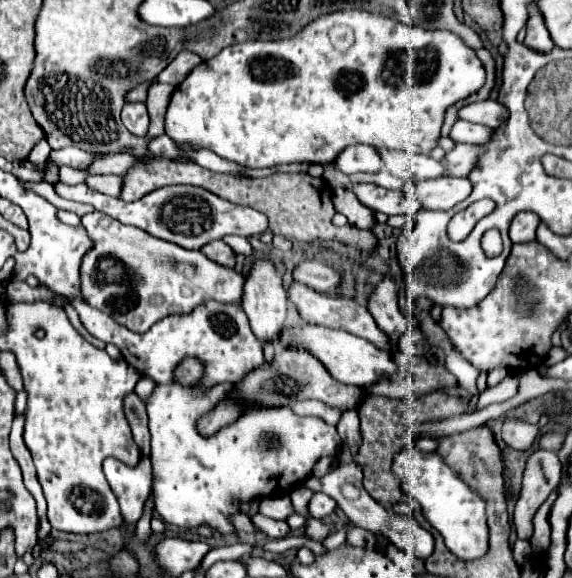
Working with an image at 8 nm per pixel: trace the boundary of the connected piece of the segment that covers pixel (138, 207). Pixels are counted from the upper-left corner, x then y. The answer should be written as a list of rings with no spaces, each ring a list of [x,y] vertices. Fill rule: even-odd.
[[[55,183],[55,193],[65,197],[65,199],[73,199],[79,203],[89,203],[93,205],[97,211],[111,215],[113,219],[127,223],[127,225],[135,225],[147,233],[151,233],[153,237],[159,237],[163,241],[171,241],[183,249],[201,249],[203,245],[207,245],[213,239],[223,239],[225,235],[241,235],[241,237],[249,237],[249,235],[261,235],[267,231],[269,221],[261,211],[255,211],[251,207],[241,207],[235,203],[229,203],[217,195],[213,195],[211,191],[205,191],[201,187],[191,187],[191,185],[171,185],[171,187],[161,187],[145,197],[141,197],[139,201],[133,203],[123,203],[119,197],[107,197],[101,195],[97,191],[91,191],[85,183],[81,185],[63,185],[63,183]],[[179,197],[191,197],[195,199],[193,205],[189,205],[191,209],[179,205],[179,207],[171,207],[171,203]]]

